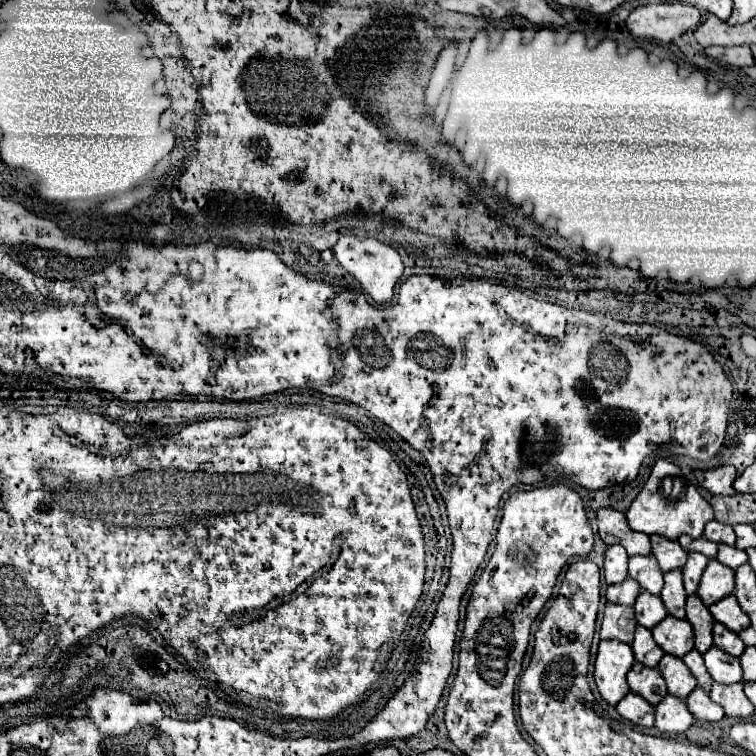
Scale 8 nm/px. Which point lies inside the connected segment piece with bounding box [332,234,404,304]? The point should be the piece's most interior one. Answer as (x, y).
(377, 267)

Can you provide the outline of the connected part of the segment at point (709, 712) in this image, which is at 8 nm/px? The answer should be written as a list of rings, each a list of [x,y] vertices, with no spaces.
[[[696,686],[696,690],[686,698],[686,704],[690,708],[690,712],[694,714],[694,718],[698,720],[722,720],[724,718],[724,710],[722,706],[718,706],[716,702],[710,700],[710,696],[702,690],[702,686]]]

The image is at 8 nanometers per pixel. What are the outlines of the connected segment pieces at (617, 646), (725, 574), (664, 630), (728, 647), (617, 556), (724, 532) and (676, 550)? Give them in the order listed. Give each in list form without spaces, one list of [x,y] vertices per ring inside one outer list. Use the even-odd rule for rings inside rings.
[[[602,640],[598,646],[596,666],[594,666],[594,680],[602,694],[602,698],[616,706],[628,692],[626,674],[634,664],[632,646],[618,642],[618,640]]]
[[[712,558],[702,574],[698,596],[702,598],[702,602],[706,602],[706,606],[712,606],[714,602],[732,594],[732,590],[734,590],[734,570]]]
[[[666,616],[658,626],[652,628],[652,636],[666,654],[678,658],[694,648],[694,630],[688,620]]]
[[[720,622],[714,624],[714,646],[718,646],[724,652],[728,652],[730,656],[740,656],[742,650],[746,648],[744,642],[738,638],[738,634],[734,634],[732,630],[728,630]]]
[[[612,544],[604,552],[604,578],[608,584],[618,584],[628,576],[628,554],[624,546]]]
[[[712,520],[712,522],[706,524],[704,536],[710,538],[712,542],[718,542],[718,544],[724,542],[724,544],[730,544],[730,546],[732,546],[732,544],[736,542],[736,534],[734,534],[732,526],[722,524],[722,522],[716,522],[716,520]]]
[[[660,534],[650,536],[650,540],[652,540],[652,554],[656,556],[662,572],[670,572],[686,564],[686,552],[678,544],[678,540],[668,540],[668,538],[662,538]]]

